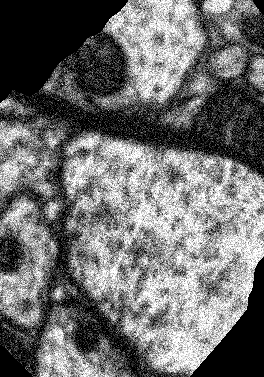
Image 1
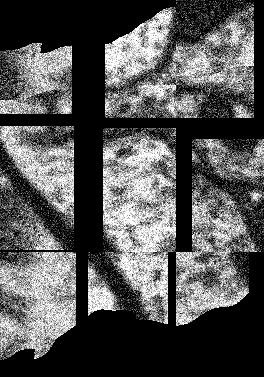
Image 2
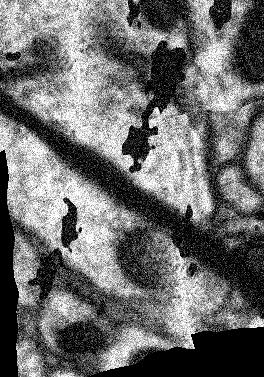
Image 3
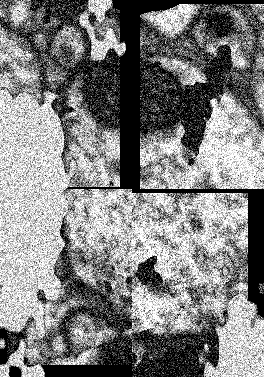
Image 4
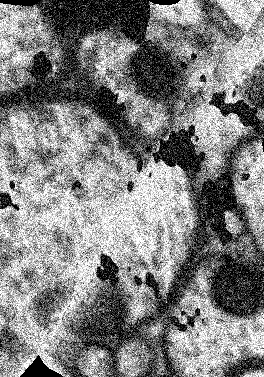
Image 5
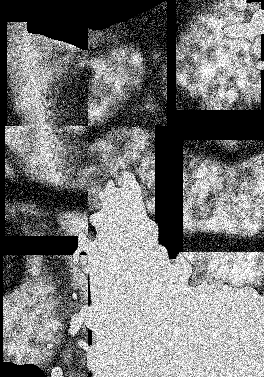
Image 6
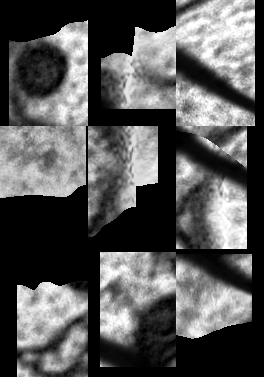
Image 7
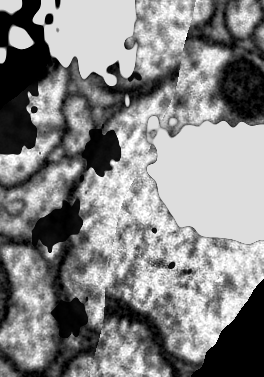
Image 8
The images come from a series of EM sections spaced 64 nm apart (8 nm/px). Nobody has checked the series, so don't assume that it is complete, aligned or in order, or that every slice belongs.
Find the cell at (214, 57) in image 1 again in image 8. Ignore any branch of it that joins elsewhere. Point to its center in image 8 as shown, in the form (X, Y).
(242, 15)

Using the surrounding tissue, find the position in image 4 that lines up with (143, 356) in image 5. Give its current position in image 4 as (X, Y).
(59, 49)

